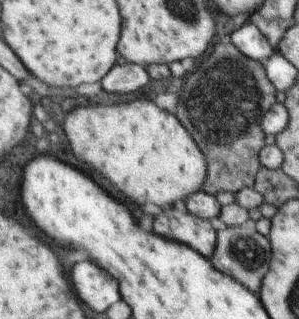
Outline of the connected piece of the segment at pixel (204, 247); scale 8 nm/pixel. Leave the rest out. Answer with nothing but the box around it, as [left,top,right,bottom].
[153,209,216,257]

